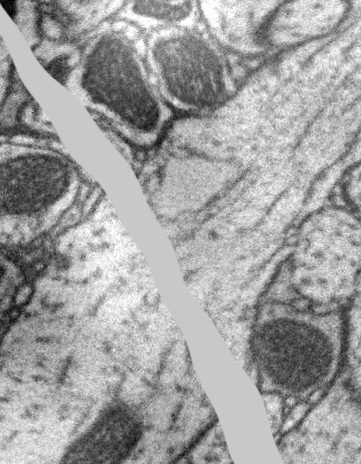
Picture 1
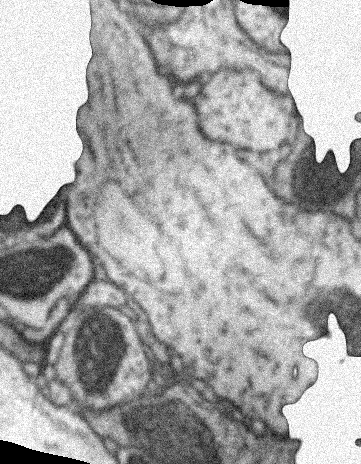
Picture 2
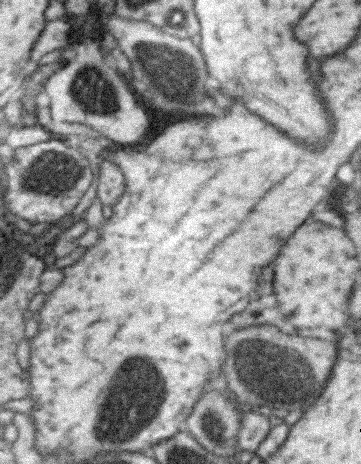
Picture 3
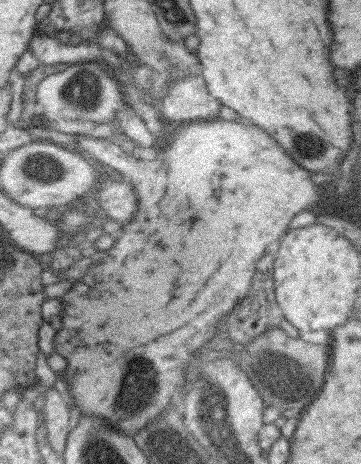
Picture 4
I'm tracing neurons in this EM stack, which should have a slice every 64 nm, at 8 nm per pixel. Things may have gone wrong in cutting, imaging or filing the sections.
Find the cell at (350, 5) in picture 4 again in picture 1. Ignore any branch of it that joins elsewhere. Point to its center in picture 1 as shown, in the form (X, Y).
(316, 13)

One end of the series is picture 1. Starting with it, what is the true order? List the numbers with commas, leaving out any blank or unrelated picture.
1, 2, 3, 4

